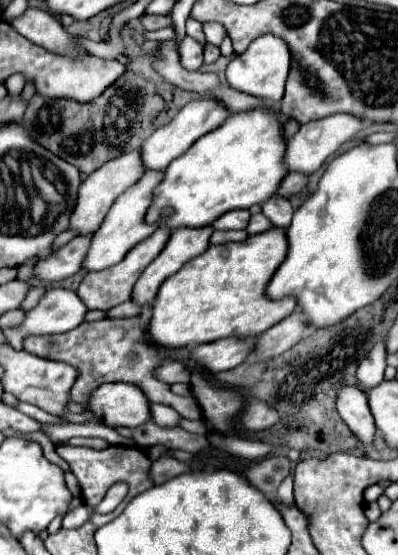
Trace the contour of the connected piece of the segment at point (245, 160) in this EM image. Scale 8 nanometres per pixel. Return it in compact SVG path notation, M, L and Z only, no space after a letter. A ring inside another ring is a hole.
M278 108L274 114L250 110L232 114L222 126L198 138L188 152L164 170L162 182L154 188L146 222L168 230L182 226L204 228L230 210L250 208L272 198L278 182L286 176L286 170L282 170L282 154L286 150L282 138L284 120L286 116ZM166 210L172 214L164 214Z

